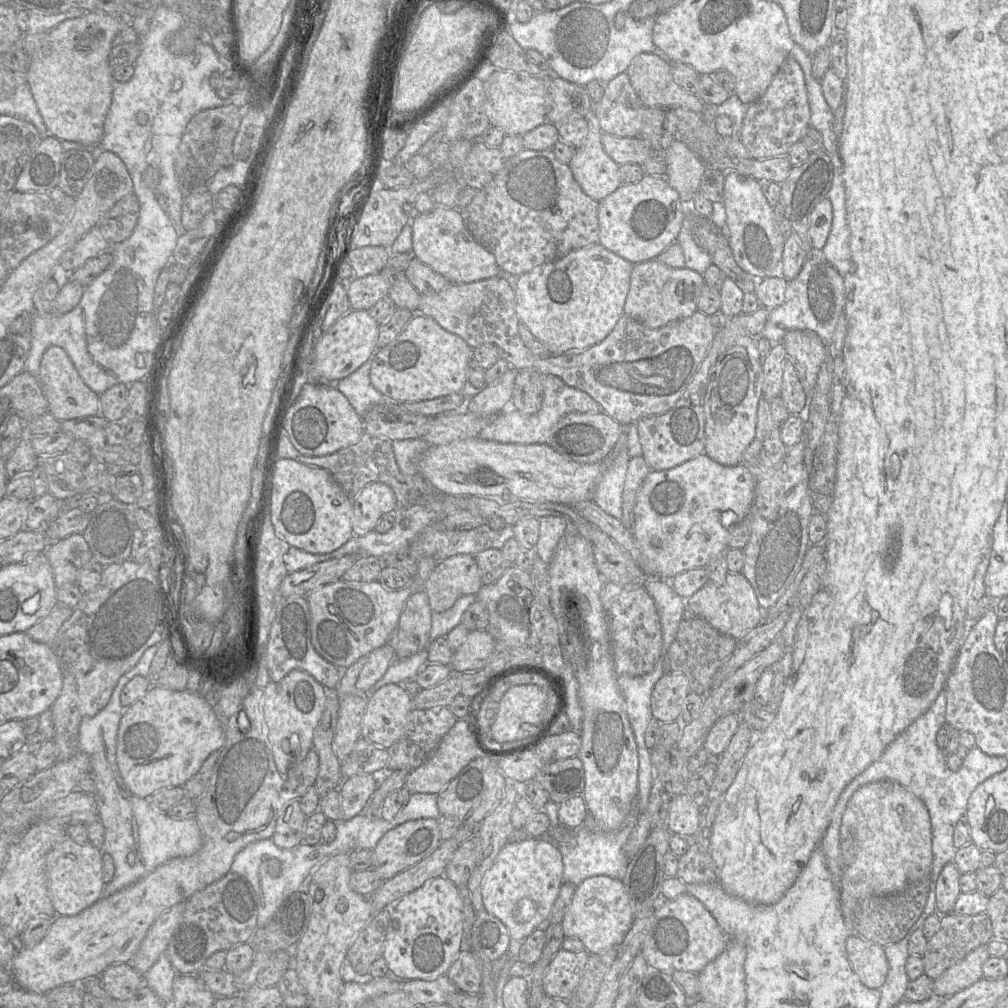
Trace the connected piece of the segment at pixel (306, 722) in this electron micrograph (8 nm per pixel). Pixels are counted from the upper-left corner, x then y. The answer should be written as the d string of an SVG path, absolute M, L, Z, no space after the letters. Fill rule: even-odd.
M299 669L292 670L279 682L270 681L263 688L263 720L280 774L286 774L290 764L302 761L313 747L314 729L322 718L325 703L326 688L312 675Z

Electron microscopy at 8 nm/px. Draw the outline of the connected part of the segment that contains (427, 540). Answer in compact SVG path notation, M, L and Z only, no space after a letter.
M413 505L408 508L395 510L395 525L386 533L371 531L364 536L353 535L344 545L337 550L326 554L312 554L296 547L290 547L284 555L284 562L288 573L293 573L309 568L317 563L346 555L357 557L385 557L389 554L408 554L413 559L419 560L426 556L436 560L444 560L458 554L476 555L486 549L502 549L507 540L514 536L513 525L506 525L500 530L491 529L484 523L470 530L446 530L438 521L440 515L422 505Z

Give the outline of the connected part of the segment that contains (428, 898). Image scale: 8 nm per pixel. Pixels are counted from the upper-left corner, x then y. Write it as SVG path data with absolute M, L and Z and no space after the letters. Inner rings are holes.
M445 875L426 881L390 907L390 922L384 941L383 957L392 977L400 980L436 980L447 974L463 949L470 949L463 943L463 903L457 886Z

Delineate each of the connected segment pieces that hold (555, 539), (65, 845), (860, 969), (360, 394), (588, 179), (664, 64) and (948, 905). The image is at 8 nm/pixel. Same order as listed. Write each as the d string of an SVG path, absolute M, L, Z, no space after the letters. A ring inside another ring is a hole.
M559 516L539 518L539 537L535 551L541 560L550 564L554 558L557 546L568 528L568 521Z
M69 836L58 843L46 858L47 887L57 916L75 916L95 904L105 887L101 849L90 842L78 844Z
M850 934L846 940L846 952L848 960L854 972L859 976L861 982L868 988L880 989L886 980L889 970L884 947L861 938L858 935Z
M371 358L348 377L334 383L349 401L356 413L364 419L376 405L392 401L375 389L370 380Z
M598 103L586 116L588 134L568 164L575 180L592 199L601 201L621 185L619 165L605 152L598 120Z
M639 53L625 71L641 102L646 107L683 107L701 114L704 103L678 86L671 75L669 61L654 53Z
M947 863L941 870L936 883L936 912L946 915L952 912L961 893L959 879L961 872L955 863Z

